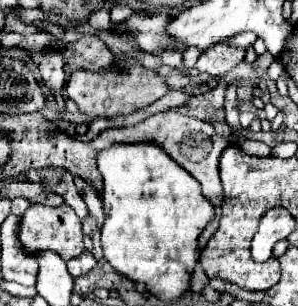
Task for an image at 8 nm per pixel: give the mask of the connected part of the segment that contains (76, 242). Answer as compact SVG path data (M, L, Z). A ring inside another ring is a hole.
M33 203L21 217L19 221L19 229L21 229L21 245L33 255L39 251L53 251L57 253L63 261L69 261L77 255L81 255L85 251L83 247L83 231L81 231L81 223L75 215L75 211L69 205L61 205L61 207L47 207L47 205L39 205Z

